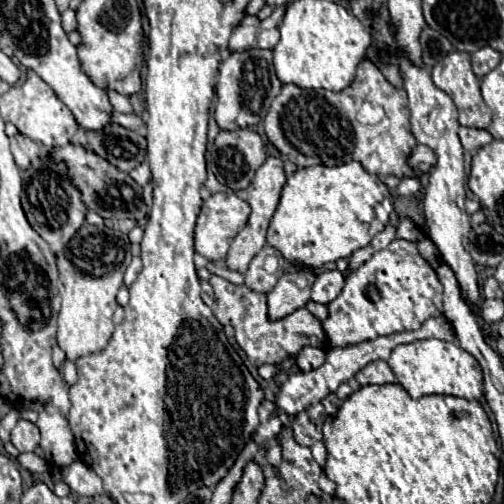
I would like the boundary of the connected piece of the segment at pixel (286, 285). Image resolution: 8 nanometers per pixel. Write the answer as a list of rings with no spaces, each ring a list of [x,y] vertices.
[[[283,274],[277,286],[267,294],[269,320],[281,320],[309,302],[311,286],[303,274]]]

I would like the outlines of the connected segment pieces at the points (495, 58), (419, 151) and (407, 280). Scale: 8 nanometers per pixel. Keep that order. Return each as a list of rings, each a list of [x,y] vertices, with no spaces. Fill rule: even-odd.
[[[483,46],[481,50],[471,54],[471,64],[473,64],[473,72],[477,78],[483,78],[487,72],[491,72],[497,64],[501,62],[501,54],[489,46]]]
[[[419,144],[419,146],[413,150],[413,154],[411,154],[411,158],[409,158],[409,164],[411,164],[413,168],[419,168],[423,174],[429,174],[429,170],[437,164],[437,154],[435,154],[429,146]]]
[[[393,240],[387,248],[375,252],[365,264],[353,270],[341,294],[329,304],[329,318],[323,320],[329,346],[351,346],[377,336],[417,330],[425,320],[443,312],[441,298],[443,286],[435,270],[419,254],[417,244]]]

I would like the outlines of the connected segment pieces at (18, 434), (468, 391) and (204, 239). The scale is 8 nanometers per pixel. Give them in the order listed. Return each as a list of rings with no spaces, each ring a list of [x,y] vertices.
[[[19,420],[17,426],[11,430],[11,444],[19,452],[33,452],[39,446],[39,430],[33,422]]]
[[[431,338],[431,340],[415,340],[411,344],[401,344],[391,352],[387,364],[393,370],[397,382],[415,400],[427,394],[451,394],[467,400],[479,400],[483,396],[483,374],[479,362],[455,342],[443,342]]]
[[[223,192],[223,194],[209,196],[209,206],[207,206],[207,200],[205,200],[203,206],[201,206],[201,214],[197,218],[197,226],[195,226],[195,252],[205,256],[211,262],[225,260],[229,244],[243,230],[243,226],[247,224],[249,212],[251,212],[249,204],[245,200],[241,200],[239,196],[235,196],[233,192]]]

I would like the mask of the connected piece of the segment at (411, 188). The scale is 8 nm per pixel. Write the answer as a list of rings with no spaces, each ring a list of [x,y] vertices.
[[[403,178],[393,196],[411,196],[419,192],[419,188],[421,188],[421,178]]]

